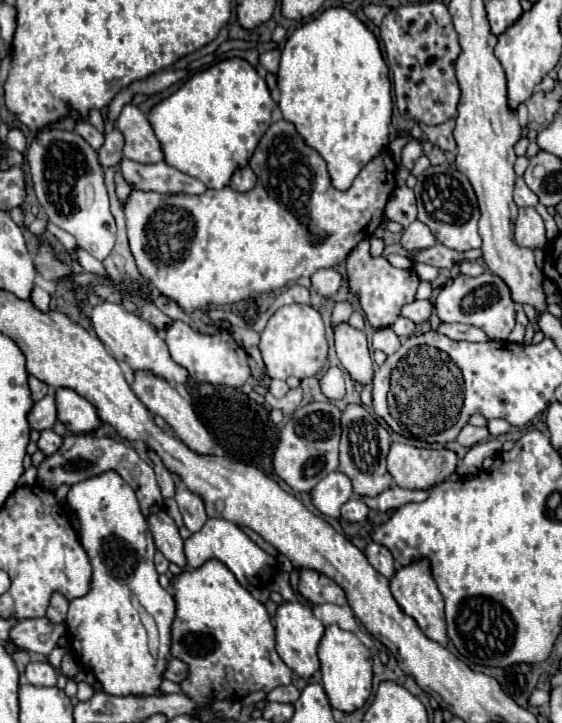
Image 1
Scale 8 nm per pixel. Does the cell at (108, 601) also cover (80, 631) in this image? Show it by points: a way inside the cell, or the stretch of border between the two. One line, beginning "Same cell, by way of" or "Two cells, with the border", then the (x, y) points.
Same cell, by way of (88, 622)

